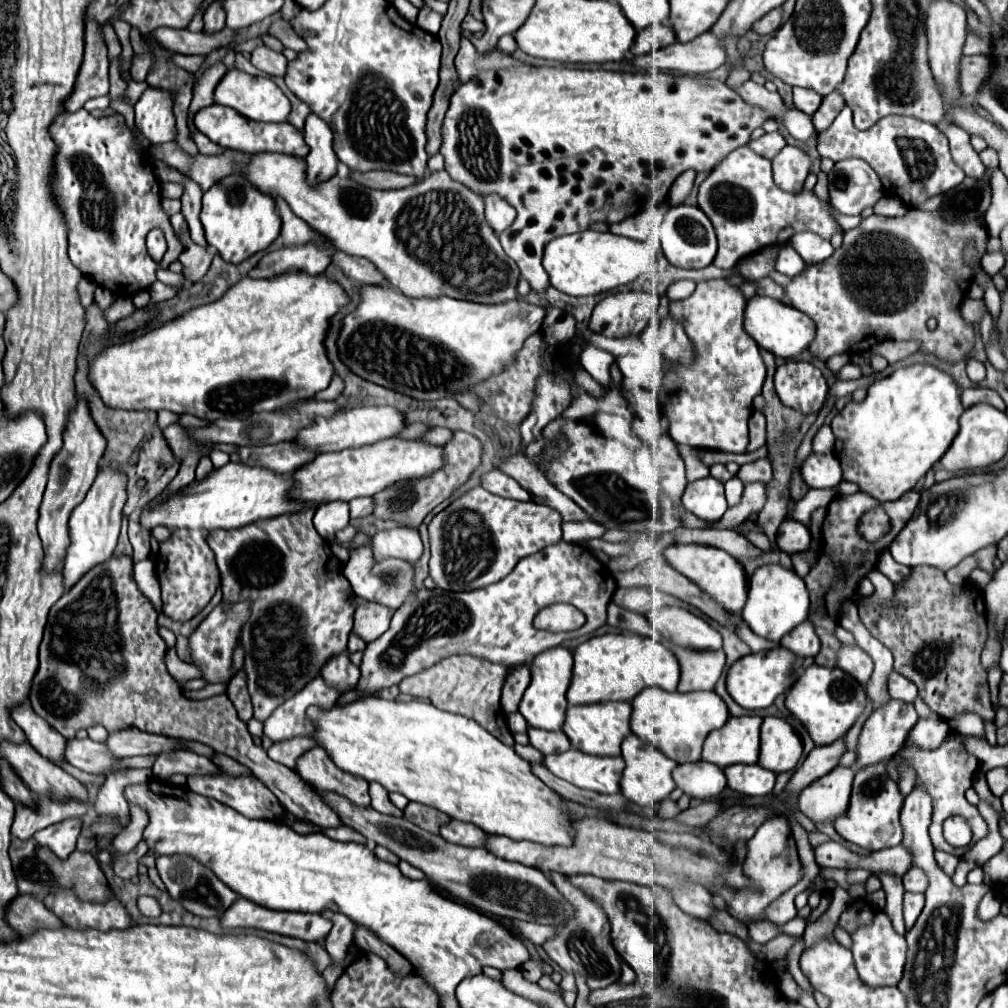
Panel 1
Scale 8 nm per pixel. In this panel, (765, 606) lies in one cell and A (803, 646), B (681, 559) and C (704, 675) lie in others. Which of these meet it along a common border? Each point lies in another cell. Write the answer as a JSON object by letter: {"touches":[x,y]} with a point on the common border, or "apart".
{"A":{"touches":[791,629]},"B":{"touches":[748,584]},"C":"apart"}

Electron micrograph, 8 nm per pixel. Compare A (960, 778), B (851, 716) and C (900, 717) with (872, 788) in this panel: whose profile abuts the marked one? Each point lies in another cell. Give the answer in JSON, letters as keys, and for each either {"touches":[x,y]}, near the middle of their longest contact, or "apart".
{"A":{"touches":[889,775]},"B":"apart","C":{"touches":[870,766]}}

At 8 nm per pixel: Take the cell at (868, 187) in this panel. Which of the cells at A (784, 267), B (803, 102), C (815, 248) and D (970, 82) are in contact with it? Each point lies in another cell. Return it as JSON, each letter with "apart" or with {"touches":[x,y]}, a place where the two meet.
{"A":"apart","B":"apart","C":"apart","D":"apart"}

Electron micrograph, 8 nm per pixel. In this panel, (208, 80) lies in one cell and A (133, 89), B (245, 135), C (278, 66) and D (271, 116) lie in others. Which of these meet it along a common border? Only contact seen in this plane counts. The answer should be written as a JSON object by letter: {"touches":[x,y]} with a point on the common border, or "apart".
{"A":"apart","B":{"touches":[197,111]},"C":"apart","D":{"touches":[217,85]}}

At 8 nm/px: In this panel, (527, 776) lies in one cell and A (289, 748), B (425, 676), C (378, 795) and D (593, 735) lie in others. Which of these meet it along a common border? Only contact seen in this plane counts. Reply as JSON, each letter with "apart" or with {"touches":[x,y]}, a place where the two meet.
{"A":{"touches":[312,740]},"B":{"touches":[463,716]},"C":{"touches":[380,784]},"D":"apart"}

